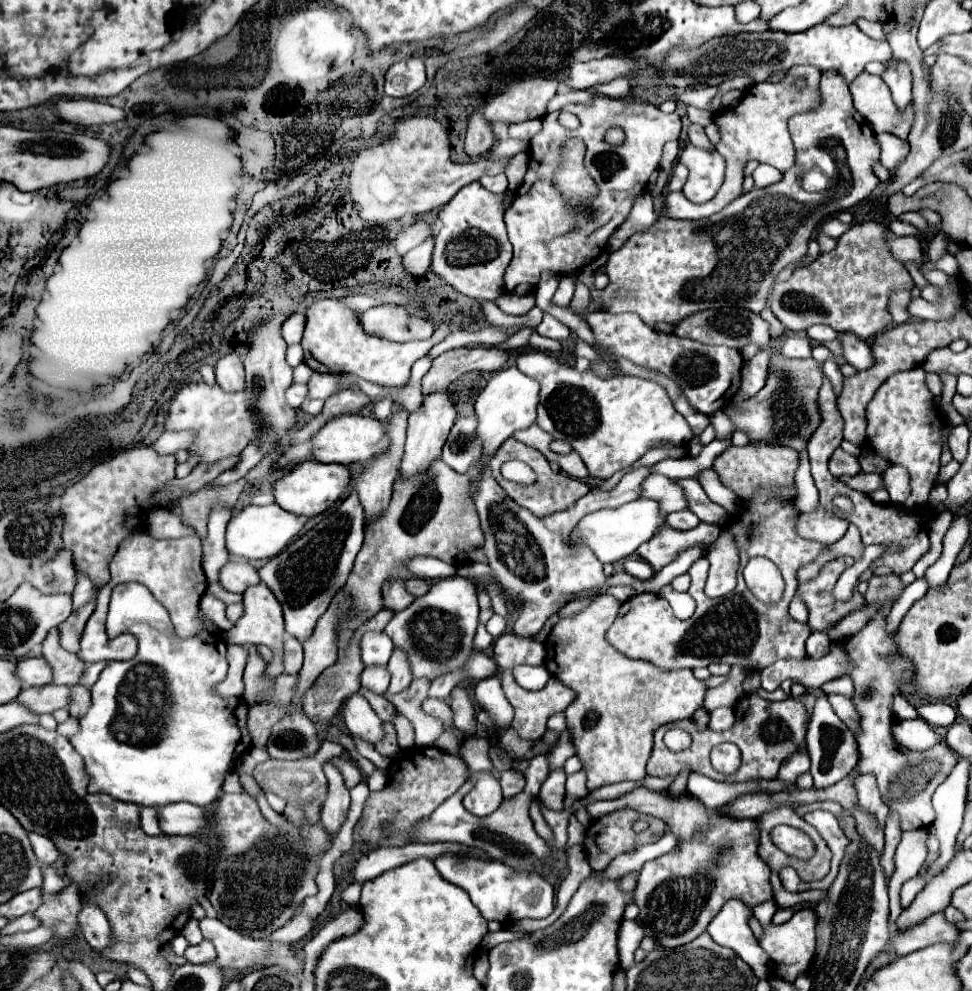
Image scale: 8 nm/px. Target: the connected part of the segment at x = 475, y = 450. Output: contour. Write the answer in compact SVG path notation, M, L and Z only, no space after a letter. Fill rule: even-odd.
M460 416L442 448L440 458L460 474L466 474L480 456L480 438L476 434L476 424L476 416Z

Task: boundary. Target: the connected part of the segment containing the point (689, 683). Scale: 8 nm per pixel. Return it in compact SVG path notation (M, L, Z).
M598 596L584 612L560 620L548 634L544 666L564 686L576 692L574 702L564 710L576 754L588 776L588 790L604 784L640 780L646 776L646 762L652 752L652 732L660 724L692 718L704 706L706 684L696 680L692 670L660 672L648 662L636 662L620 654L604 638L618 614L620 602L612 596Z

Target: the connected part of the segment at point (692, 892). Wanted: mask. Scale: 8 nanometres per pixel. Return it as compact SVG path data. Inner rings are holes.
M634 788L618 798L594 802L586 810L590 818L598 820L620 808L632 808L640 814L654 814L666 820L672 832L694 832L690 838L680 840L672 852L646 862L634 890L634 904L640 908L638 920L660 946L676 948L698 938L706 932L710 920L730 898L742 900L750 908L772 898L770 868L756 854L758 828L754 820L732 822L716 816L714 810L704 808L690 796L670 800L668 796L648 788Z

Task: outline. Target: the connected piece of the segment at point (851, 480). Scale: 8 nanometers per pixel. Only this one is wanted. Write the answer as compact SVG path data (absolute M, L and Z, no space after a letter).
M856 474L856 476L840 476L844 484L864 494L870 494L880 488L880 474Z

